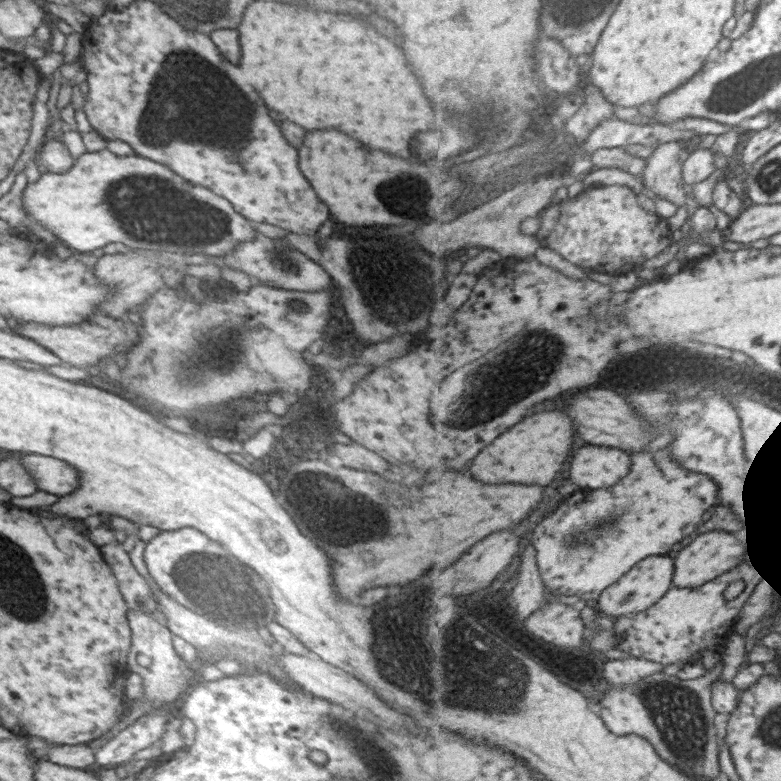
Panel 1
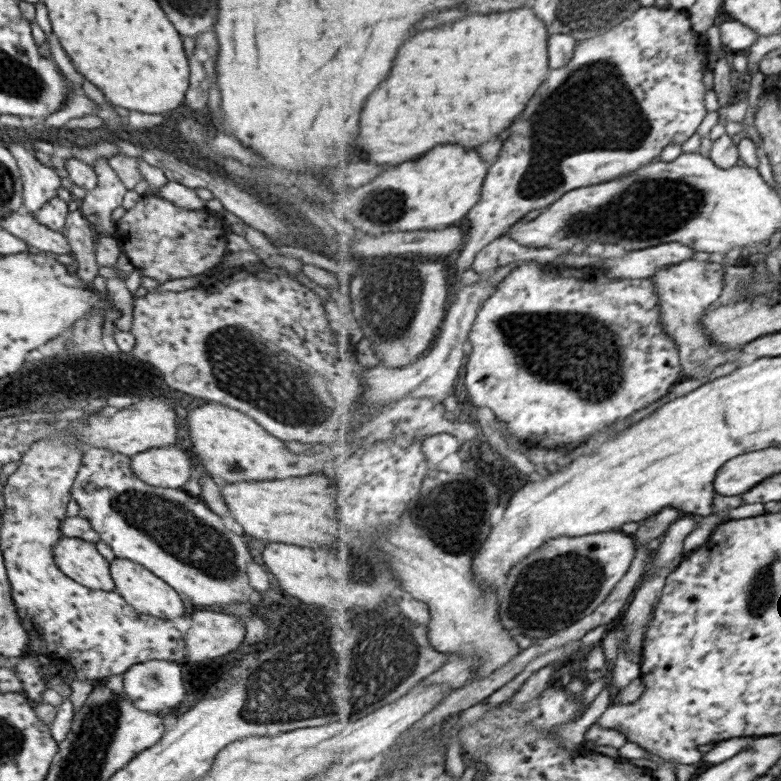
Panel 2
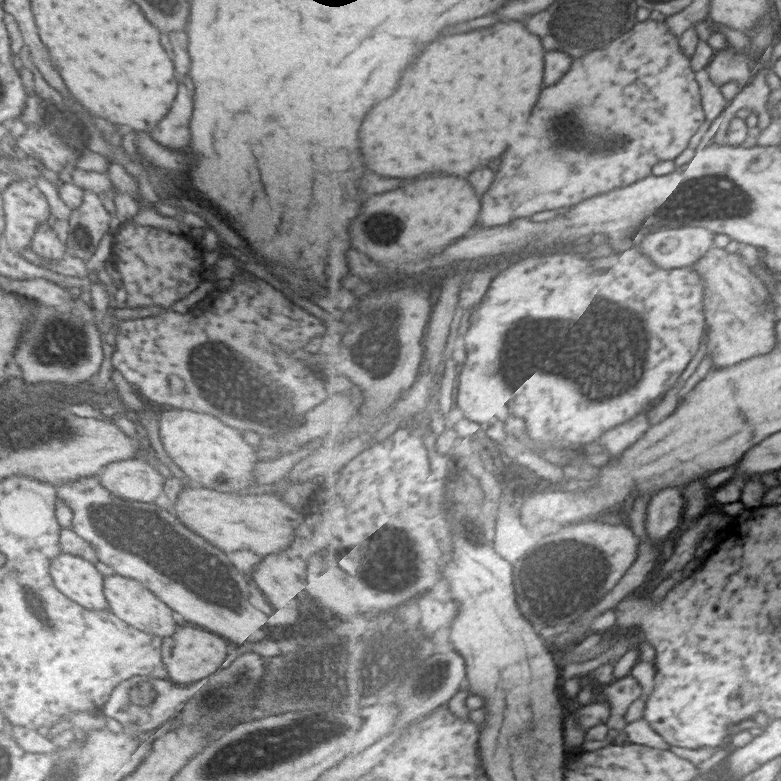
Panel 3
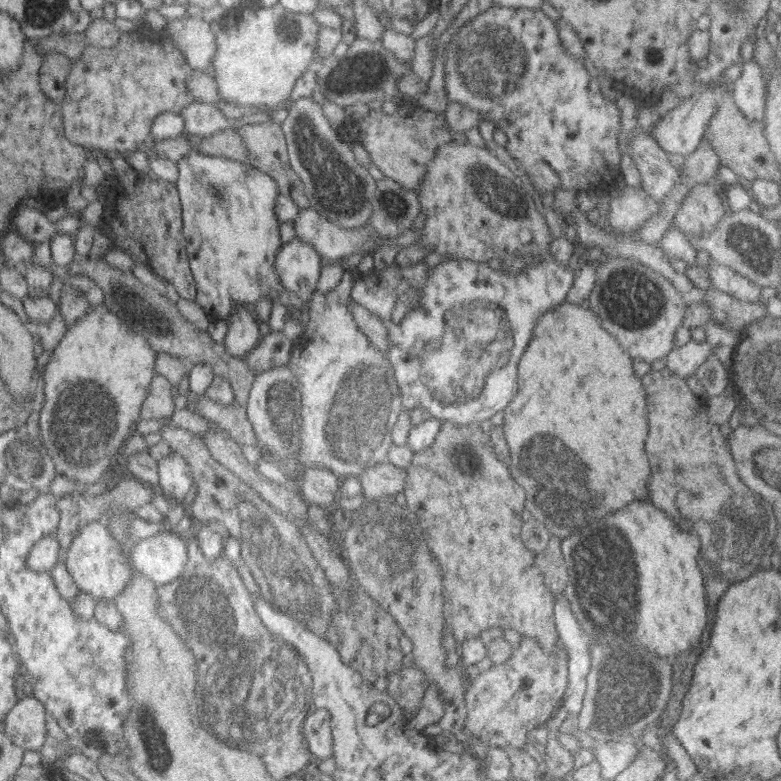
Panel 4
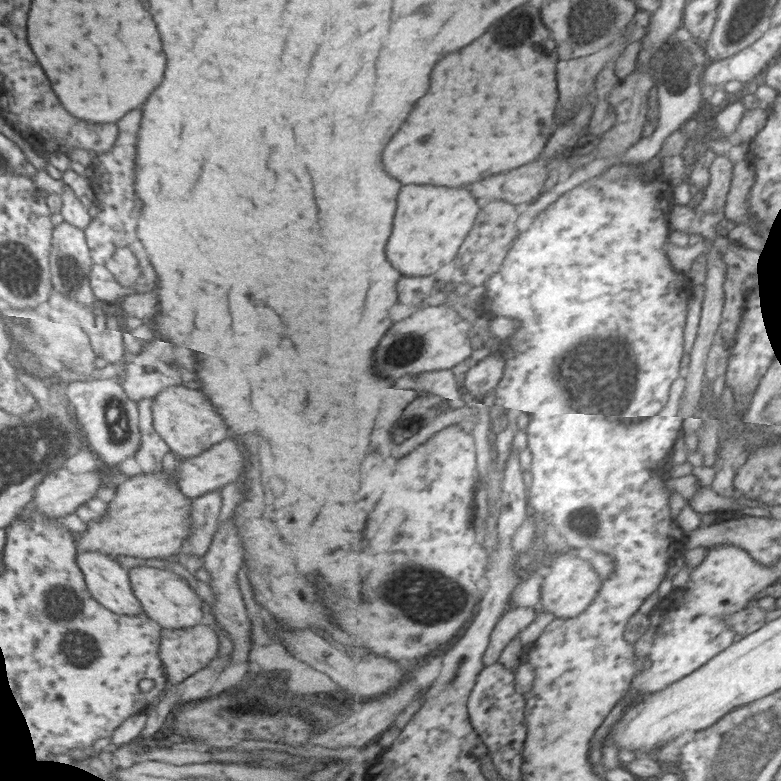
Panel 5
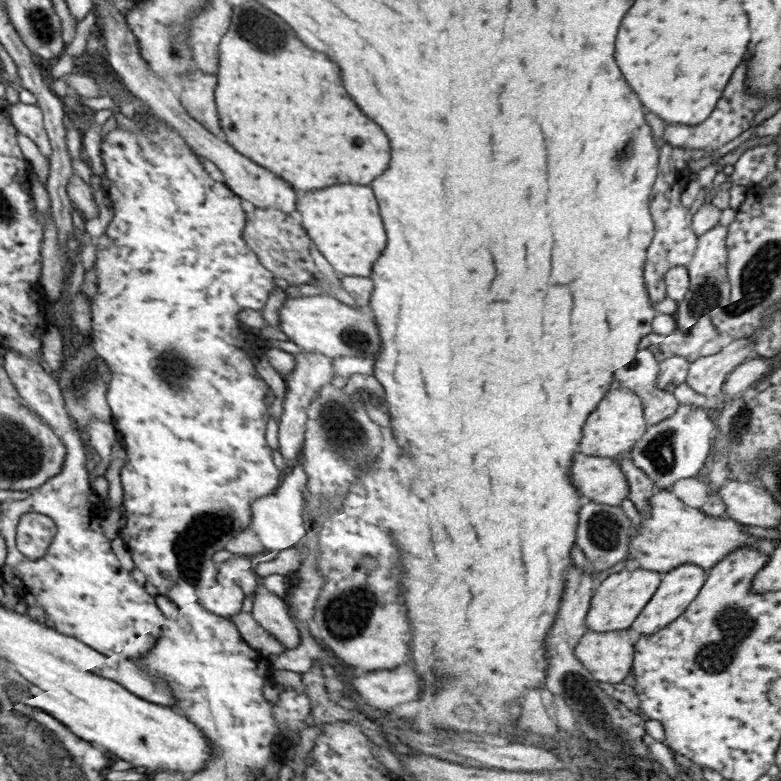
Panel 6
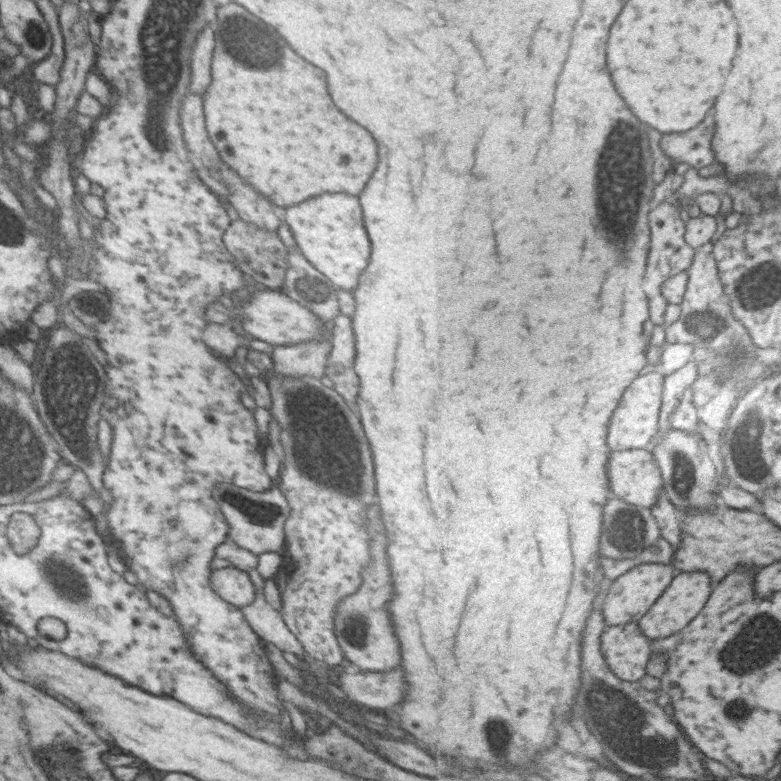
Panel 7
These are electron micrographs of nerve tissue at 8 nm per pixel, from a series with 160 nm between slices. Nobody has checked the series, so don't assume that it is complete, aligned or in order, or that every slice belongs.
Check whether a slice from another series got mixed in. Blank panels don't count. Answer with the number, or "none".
4

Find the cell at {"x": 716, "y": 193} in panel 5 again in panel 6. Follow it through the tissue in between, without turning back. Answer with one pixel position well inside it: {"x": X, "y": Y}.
{"x": 26, "y": 120}

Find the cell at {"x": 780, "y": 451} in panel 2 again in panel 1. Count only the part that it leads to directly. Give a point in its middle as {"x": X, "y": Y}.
{"x": 49, "y": 476}

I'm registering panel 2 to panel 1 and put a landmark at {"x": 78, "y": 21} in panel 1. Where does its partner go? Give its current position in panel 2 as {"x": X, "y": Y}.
{"x": 702, "y": 21}

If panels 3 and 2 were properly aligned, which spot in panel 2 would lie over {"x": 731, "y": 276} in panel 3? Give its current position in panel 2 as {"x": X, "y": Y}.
{"x": 720, "y": 288}

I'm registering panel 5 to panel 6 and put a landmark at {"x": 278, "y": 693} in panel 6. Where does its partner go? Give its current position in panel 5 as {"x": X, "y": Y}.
{"x": 505, "y": 689}

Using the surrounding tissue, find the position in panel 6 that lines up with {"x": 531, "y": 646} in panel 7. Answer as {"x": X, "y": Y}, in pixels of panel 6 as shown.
{"x": 520, "y": 652}

